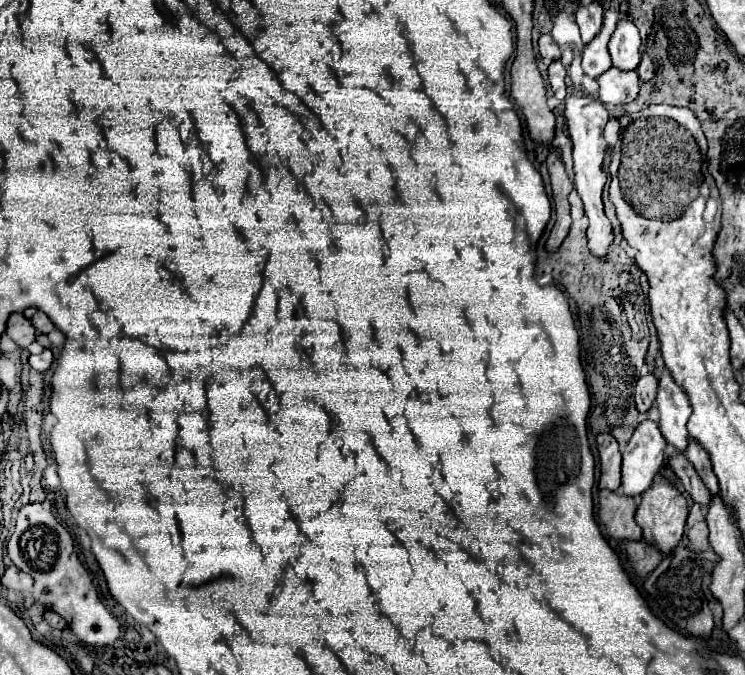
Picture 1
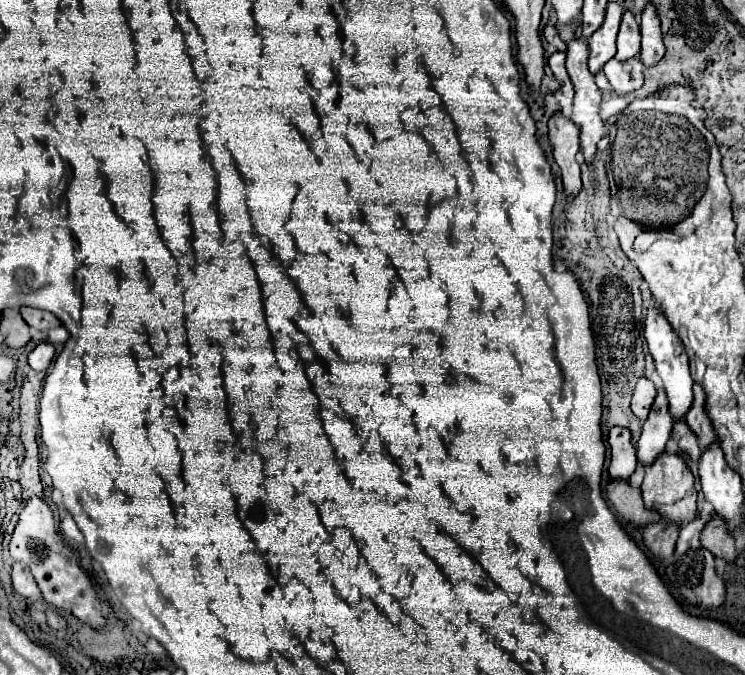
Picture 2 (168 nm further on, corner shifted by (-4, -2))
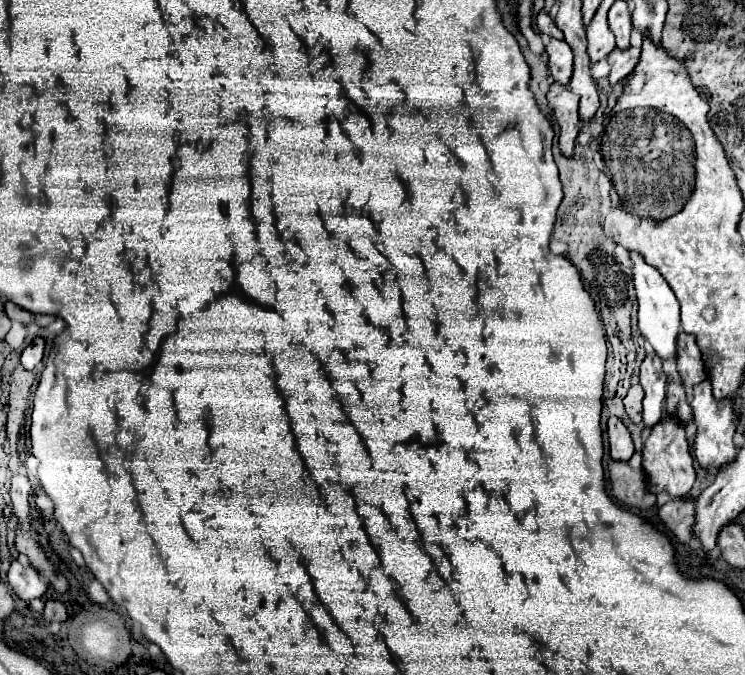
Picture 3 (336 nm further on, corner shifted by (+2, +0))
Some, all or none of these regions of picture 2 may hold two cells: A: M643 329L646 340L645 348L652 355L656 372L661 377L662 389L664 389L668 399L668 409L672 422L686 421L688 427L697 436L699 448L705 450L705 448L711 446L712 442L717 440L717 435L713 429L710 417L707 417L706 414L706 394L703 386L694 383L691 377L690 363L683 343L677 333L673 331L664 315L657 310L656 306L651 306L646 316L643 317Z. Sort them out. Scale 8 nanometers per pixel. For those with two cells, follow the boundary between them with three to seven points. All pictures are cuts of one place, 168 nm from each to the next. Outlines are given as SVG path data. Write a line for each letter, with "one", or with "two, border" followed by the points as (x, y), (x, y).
A: two, border (694, 383), (692, 385), (693, 397), (684, 419)

